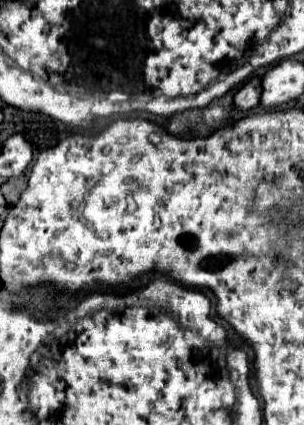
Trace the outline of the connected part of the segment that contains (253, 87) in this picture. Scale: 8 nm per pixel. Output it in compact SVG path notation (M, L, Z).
M253 77L249 83L245 83L237 91L235 105L239 109L251 109L251 107L257 107L259 105L259 99L261 99L261 79L259 77Z

